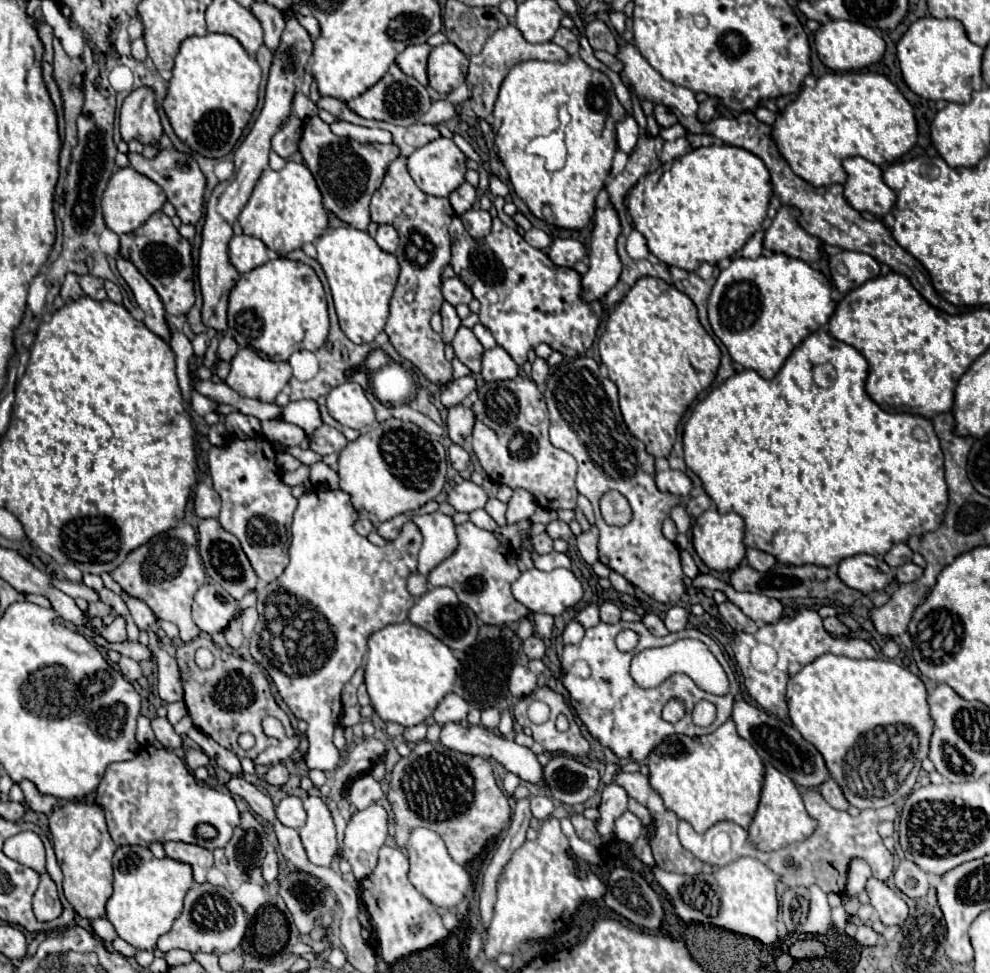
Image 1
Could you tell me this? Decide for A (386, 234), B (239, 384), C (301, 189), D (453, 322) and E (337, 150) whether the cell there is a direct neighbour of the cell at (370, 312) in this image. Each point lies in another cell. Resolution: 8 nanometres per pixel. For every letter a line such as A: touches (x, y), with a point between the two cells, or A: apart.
A: touches (381, 247)
B: apart
C: touches (320, 235)
D: apart
E: touches (356, 228)

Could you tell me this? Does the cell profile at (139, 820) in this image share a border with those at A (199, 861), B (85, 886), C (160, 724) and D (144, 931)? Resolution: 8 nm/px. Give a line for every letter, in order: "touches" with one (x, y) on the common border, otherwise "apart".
A: touches (188, 843)
B: touches (106, 824)
C: touches (168, 748)
D: touches (134, 844)

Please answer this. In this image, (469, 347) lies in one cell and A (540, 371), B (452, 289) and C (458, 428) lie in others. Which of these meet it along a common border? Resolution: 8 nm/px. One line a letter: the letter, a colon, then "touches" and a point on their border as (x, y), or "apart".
A: apart
B: apart
C: apart

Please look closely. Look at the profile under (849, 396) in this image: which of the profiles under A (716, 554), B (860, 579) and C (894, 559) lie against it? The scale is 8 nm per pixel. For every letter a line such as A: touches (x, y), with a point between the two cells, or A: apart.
A: touches (740, 517)
B: touches (858, 554)
C: touches (893, 545)

